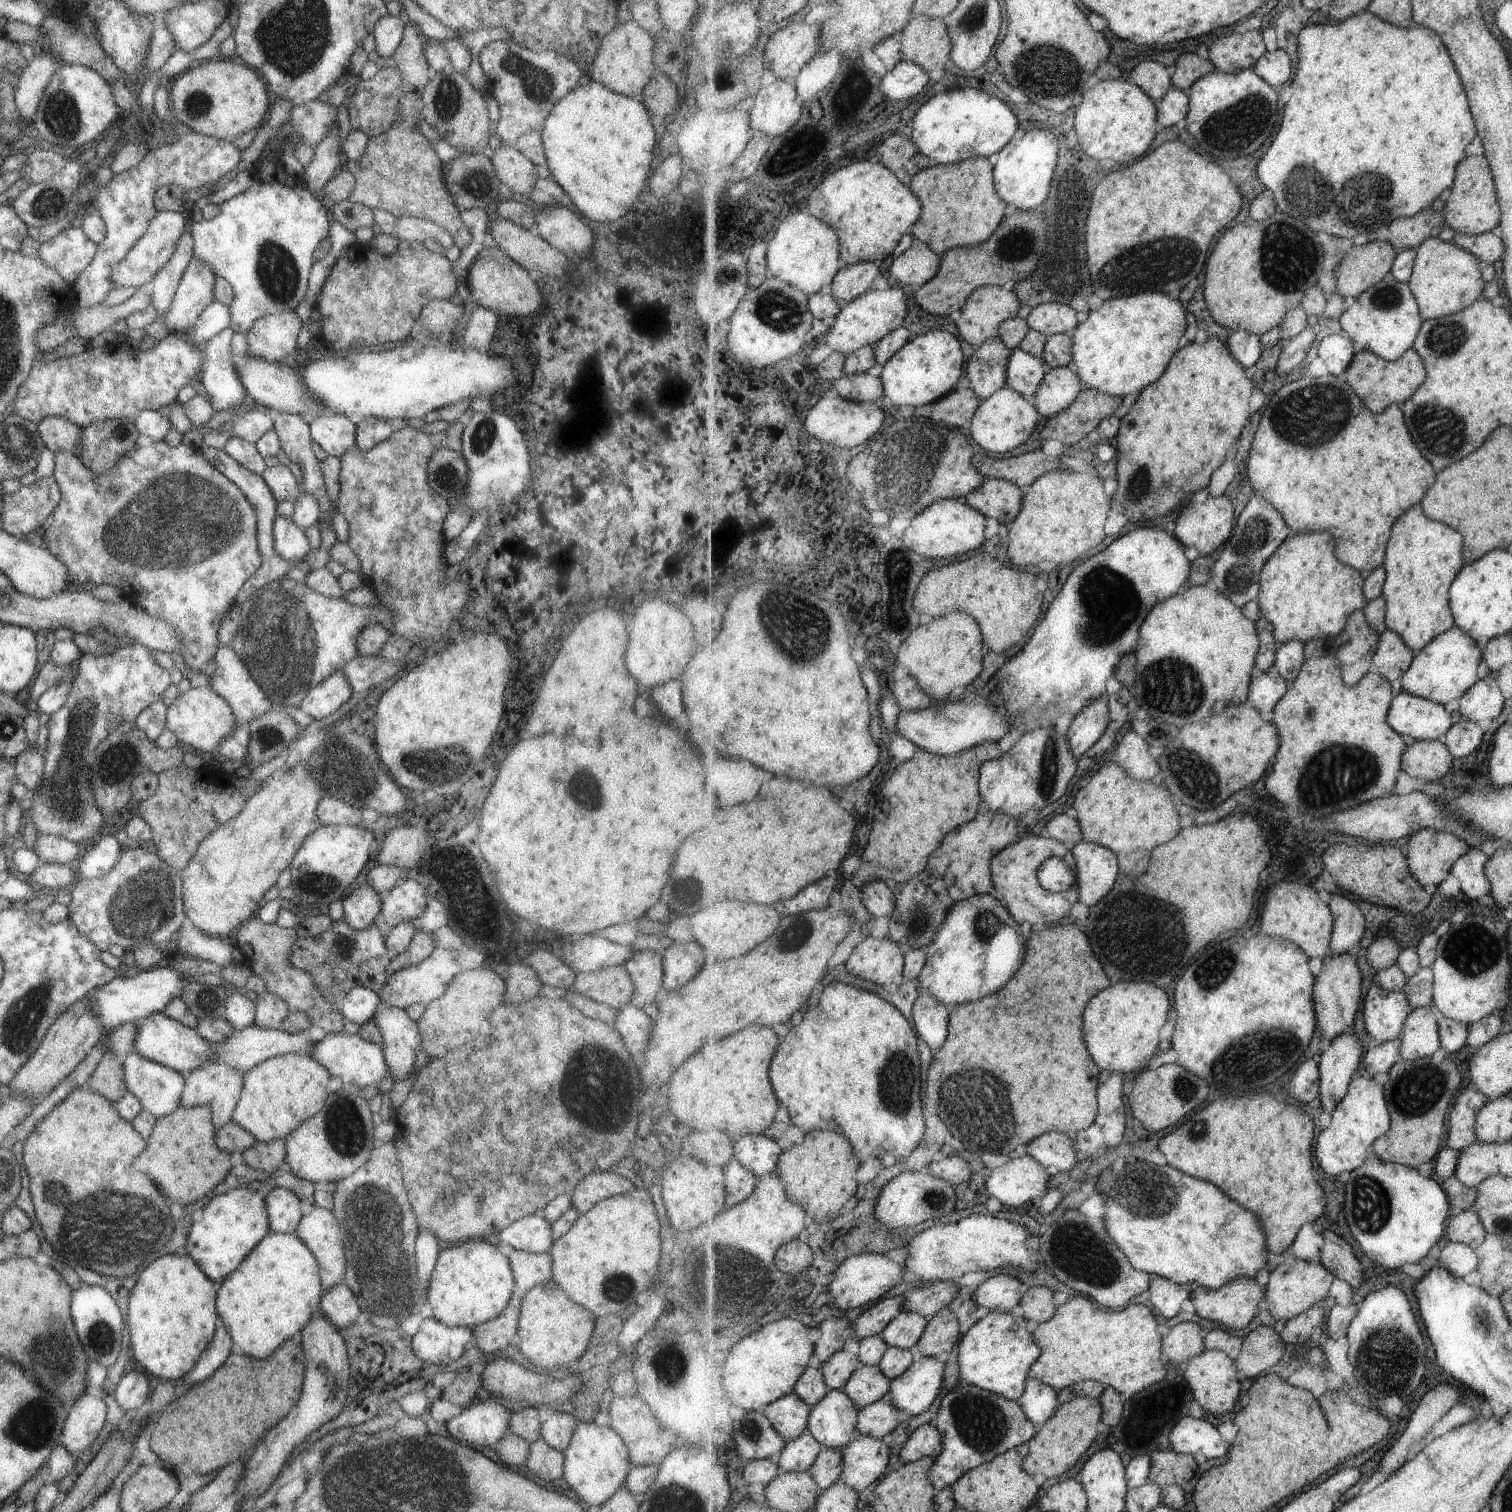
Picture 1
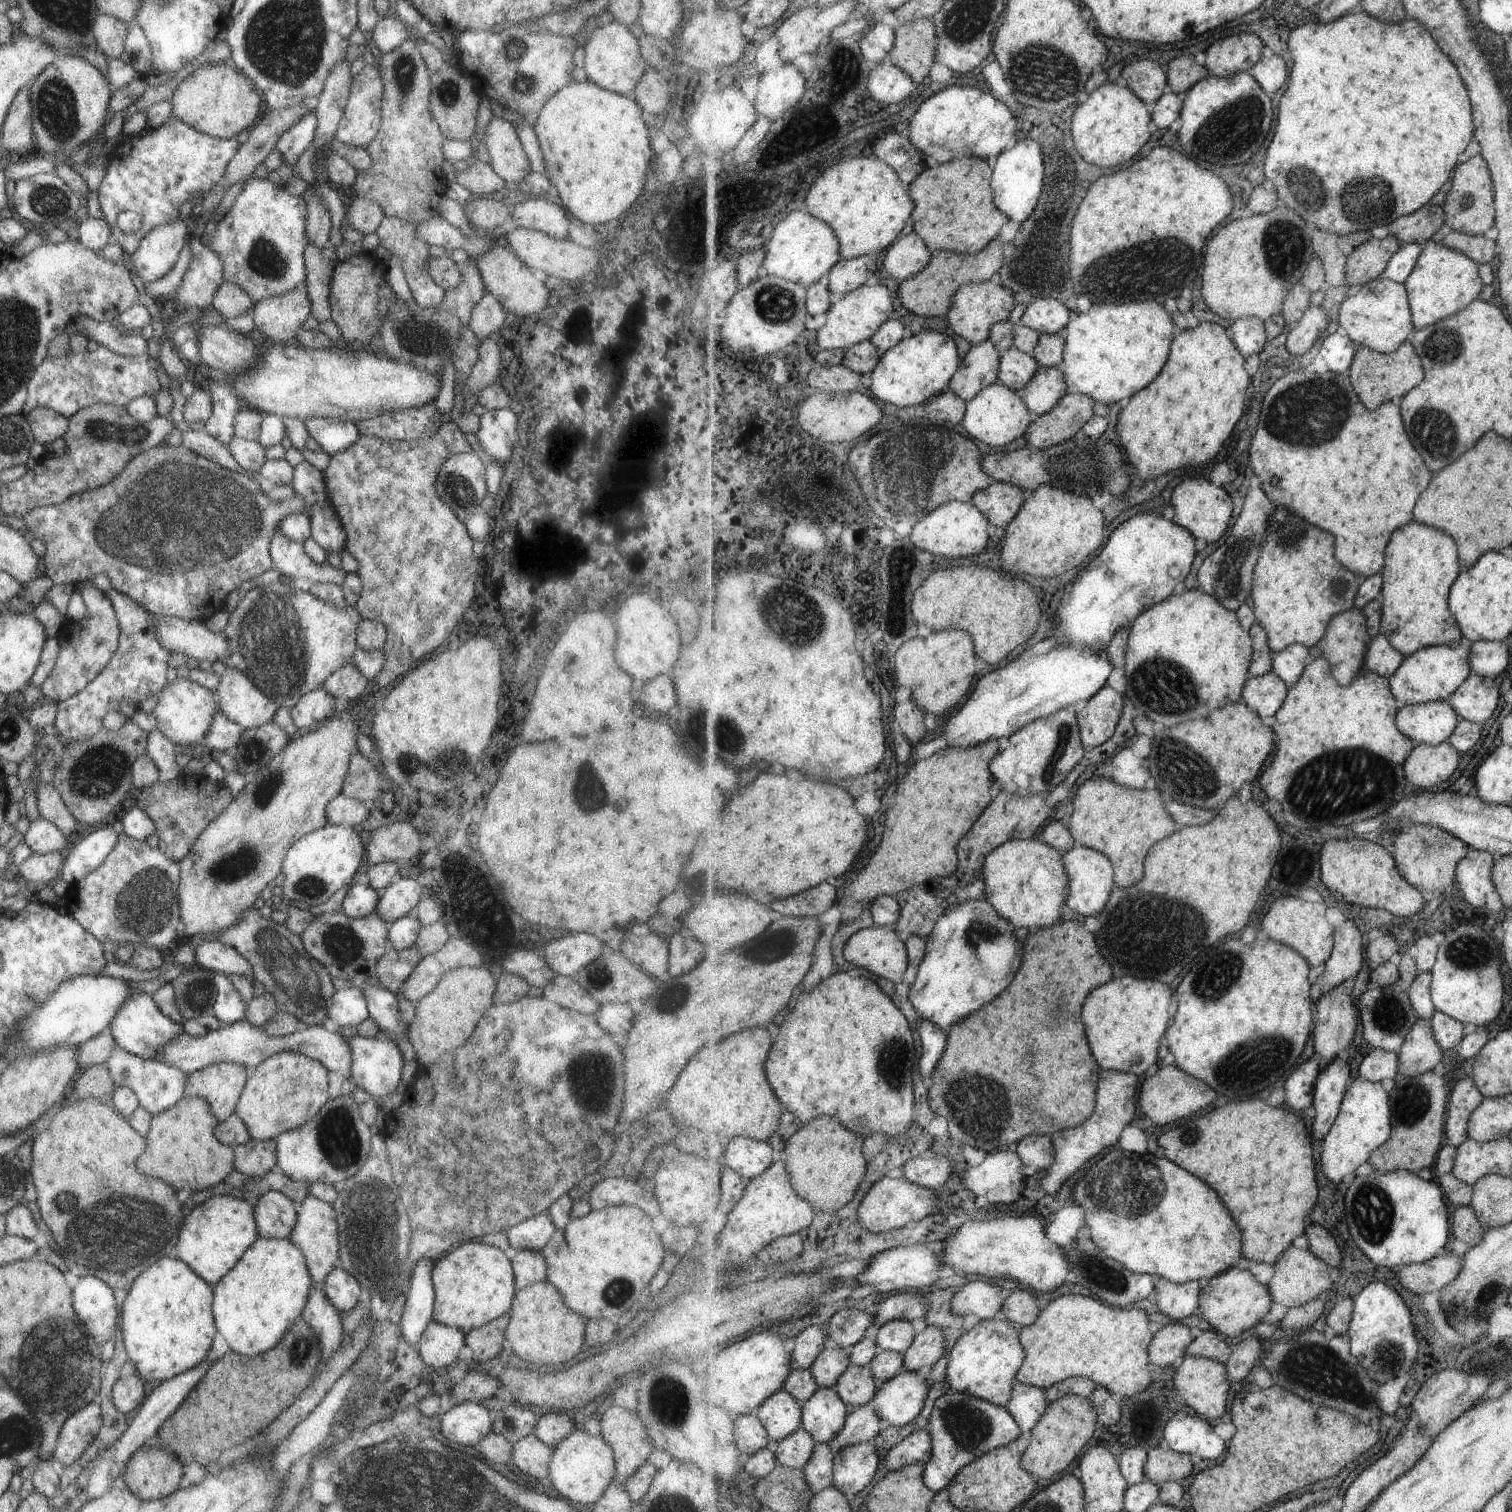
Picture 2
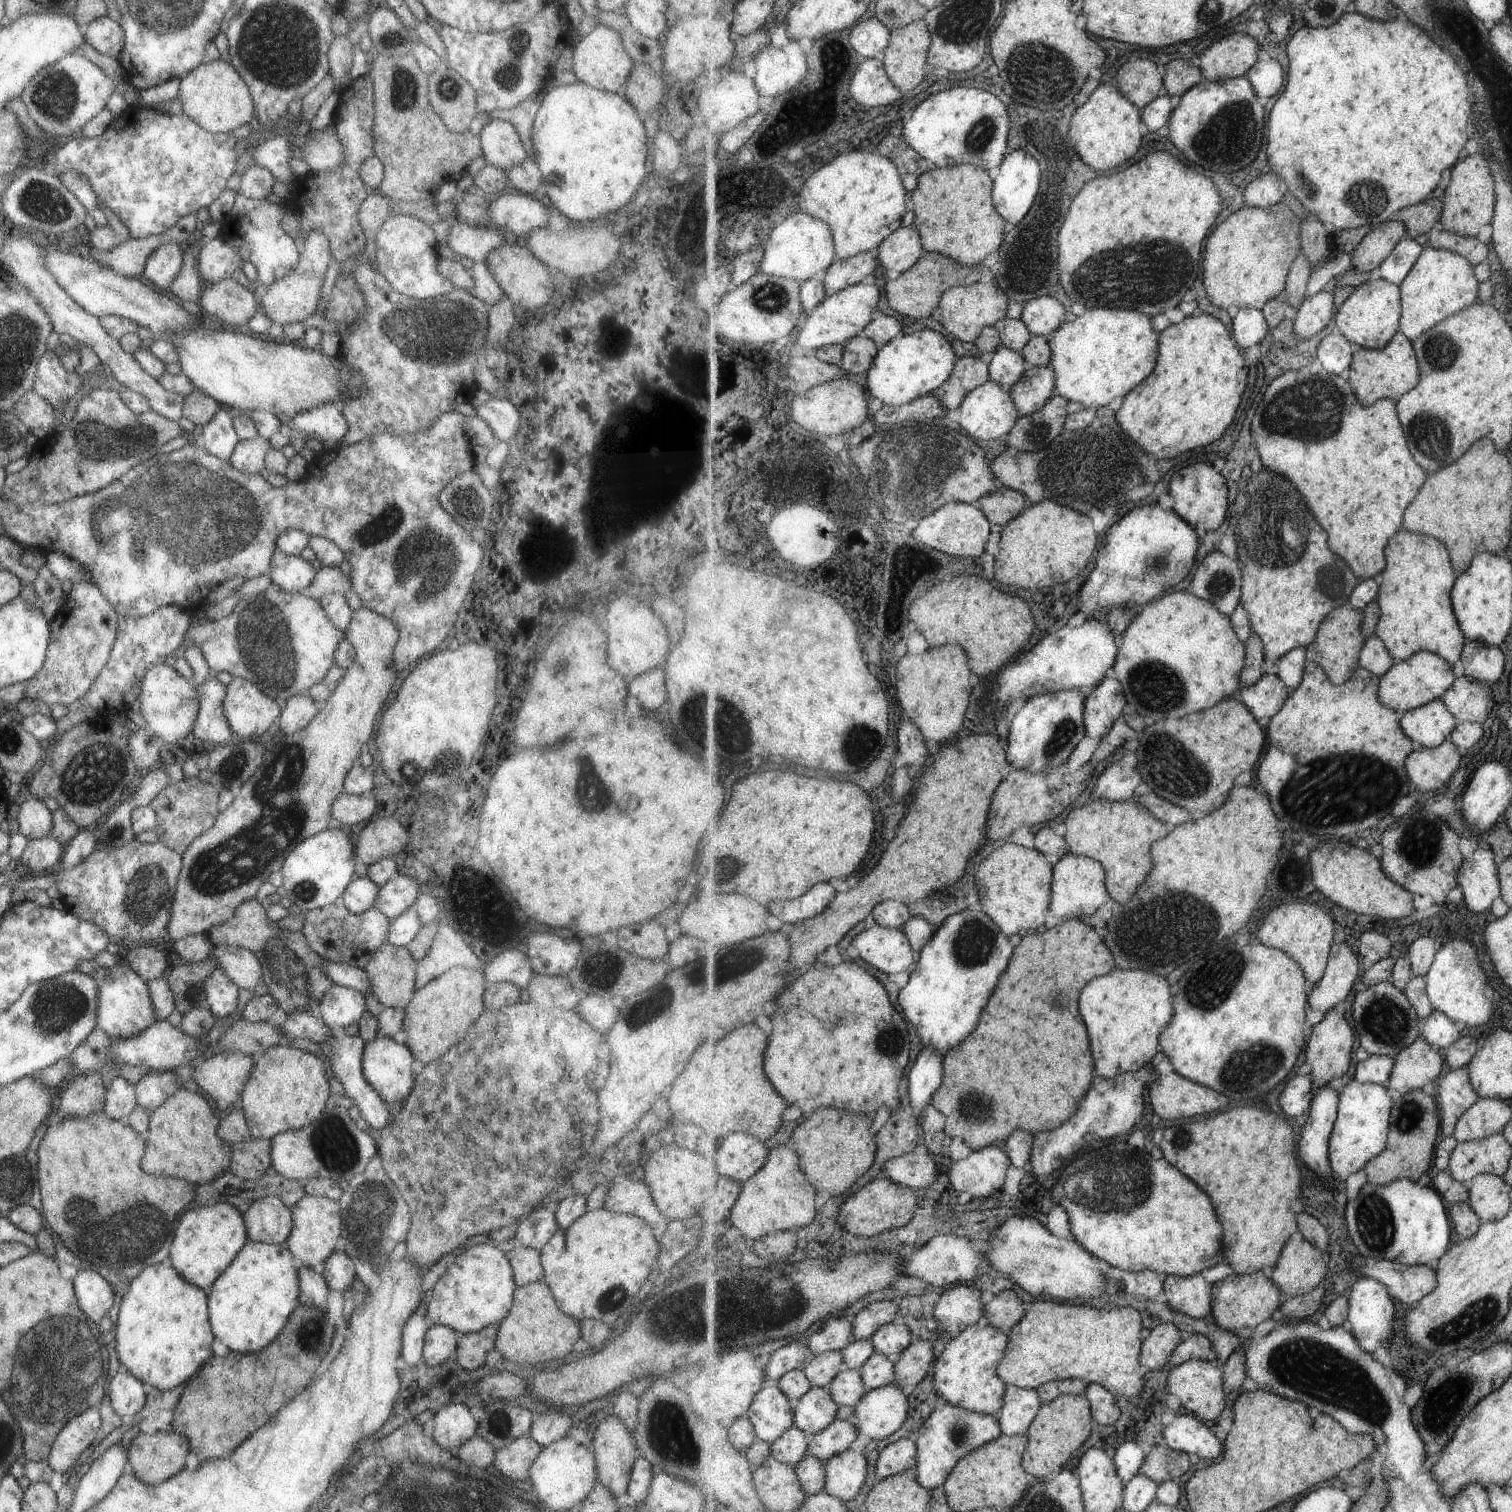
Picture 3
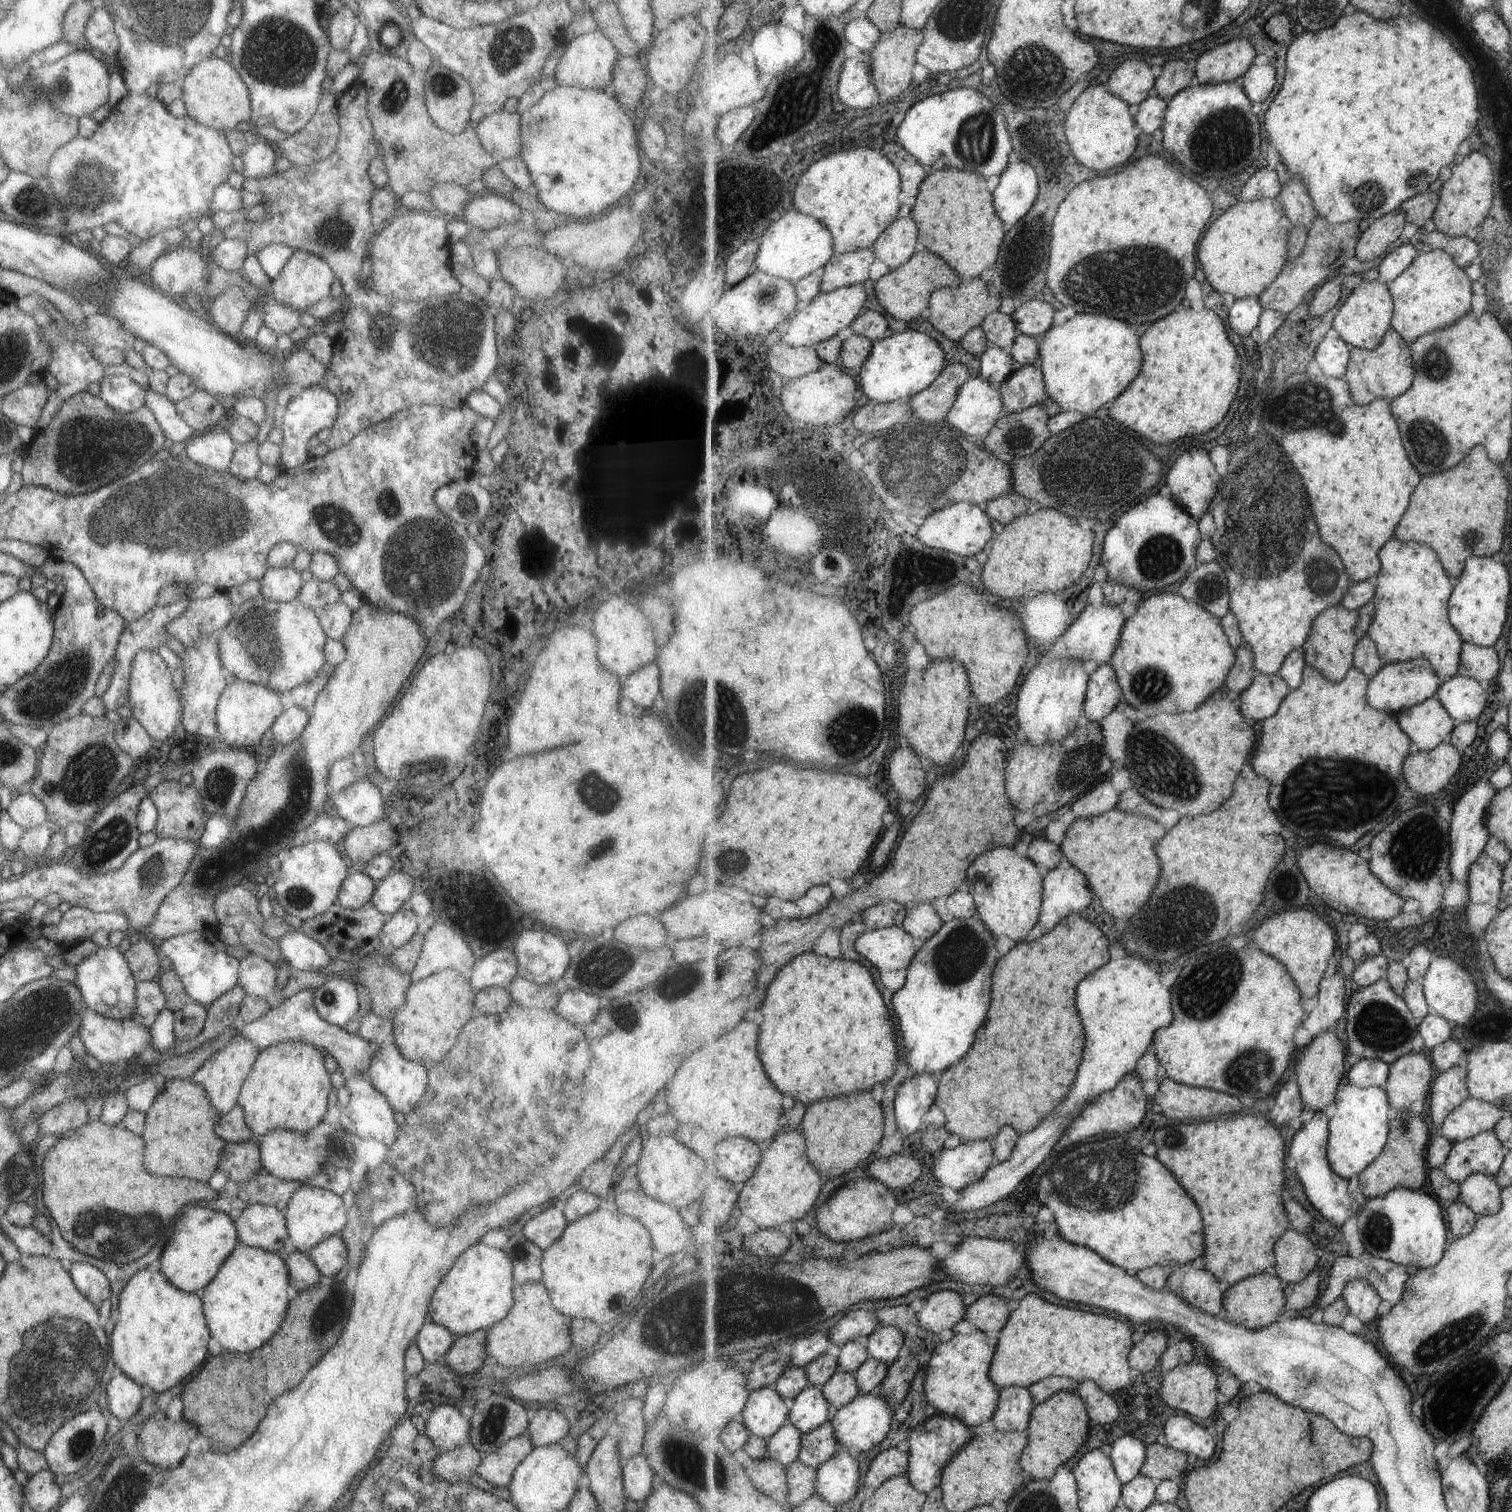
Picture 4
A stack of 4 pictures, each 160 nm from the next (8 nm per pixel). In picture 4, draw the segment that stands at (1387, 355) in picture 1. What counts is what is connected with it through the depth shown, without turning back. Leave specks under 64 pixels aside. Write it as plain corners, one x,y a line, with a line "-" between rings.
1380,279
1360,282
1346,298
1338,313
1334,316
1333,328
1340,338
1360,349
1375,350
1392,329
1395,314
1394,296
1387,282

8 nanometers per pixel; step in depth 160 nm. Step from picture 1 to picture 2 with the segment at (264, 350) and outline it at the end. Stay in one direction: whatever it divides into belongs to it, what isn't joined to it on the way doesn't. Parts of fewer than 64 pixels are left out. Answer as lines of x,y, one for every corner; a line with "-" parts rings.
301,285
272,297
267,297
256,302
251,308
254,328
261,332
261,336
269,343
293,343
295,333
302,328
303,321
310,314
310,302
300,290

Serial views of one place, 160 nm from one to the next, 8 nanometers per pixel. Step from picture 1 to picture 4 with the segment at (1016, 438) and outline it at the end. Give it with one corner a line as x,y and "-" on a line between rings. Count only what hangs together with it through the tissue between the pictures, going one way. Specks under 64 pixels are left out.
978,375
961,387
947,421
969,436
987,438
998,420
1007,415
1000,390

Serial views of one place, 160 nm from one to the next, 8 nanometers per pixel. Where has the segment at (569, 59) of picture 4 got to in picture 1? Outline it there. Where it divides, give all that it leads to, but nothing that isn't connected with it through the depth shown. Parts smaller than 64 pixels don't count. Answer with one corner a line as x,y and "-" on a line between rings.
635,22
617,23
600,40
590,64
589,80
602,84
611,92
640,100
644,86
657,72
652,61
654,39

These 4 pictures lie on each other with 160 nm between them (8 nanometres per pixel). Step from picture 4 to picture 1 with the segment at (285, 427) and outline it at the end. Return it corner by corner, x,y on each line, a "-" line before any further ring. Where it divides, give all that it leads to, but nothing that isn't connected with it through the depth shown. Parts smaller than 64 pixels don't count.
317,415
308,424
308,433
312,442
317,444
328,457
340,457
354,446
353,425
345,415

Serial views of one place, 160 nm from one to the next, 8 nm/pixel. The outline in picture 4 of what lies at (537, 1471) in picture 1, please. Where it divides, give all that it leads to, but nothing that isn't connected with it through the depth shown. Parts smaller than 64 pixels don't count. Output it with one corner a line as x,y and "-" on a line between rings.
525,1430
519,1436
513,1437
493,1450
492,1453
484,1455
475,1473
492,1484
505,1486
510,1481
517,1464
532,1451
533,1447
530,1434

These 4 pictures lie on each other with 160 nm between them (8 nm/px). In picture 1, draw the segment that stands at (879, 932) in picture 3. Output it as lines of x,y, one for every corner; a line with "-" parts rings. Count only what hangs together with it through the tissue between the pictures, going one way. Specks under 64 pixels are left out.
868,934
847,959
845,966
852,975
885,987
889,992
898,991
907,980
904,976
905,952
900,944
889,937
877,940

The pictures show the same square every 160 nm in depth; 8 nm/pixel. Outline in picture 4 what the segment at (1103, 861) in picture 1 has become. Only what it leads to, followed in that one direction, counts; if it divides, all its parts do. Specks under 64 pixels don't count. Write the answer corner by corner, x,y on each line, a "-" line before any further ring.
1069,862
1044,876
1044,901
1040,926
1043,934
1051,932
1069,915
1087,910
1097,900
1089,877

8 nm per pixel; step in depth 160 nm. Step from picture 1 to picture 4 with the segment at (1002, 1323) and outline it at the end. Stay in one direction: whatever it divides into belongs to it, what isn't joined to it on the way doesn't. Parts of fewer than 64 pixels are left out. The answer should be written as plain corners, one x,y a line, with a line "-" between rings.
976,1329
969,1335
958,1334
935,1347
926,1368
924,1389
932,1412
959,1417
972,1427
990,1421
998,1411
1001,1388
991,1378
990,1368
999,1340

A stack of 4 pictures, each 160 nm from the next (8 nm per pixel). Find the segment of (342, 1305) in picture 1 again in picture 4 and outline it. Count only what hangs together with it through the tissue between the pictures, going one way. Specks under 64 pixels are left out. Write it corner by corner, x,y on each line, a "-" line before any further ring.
331,1235
311,1247
307,1256
323,1279
331,1278
349,1260
350,1240

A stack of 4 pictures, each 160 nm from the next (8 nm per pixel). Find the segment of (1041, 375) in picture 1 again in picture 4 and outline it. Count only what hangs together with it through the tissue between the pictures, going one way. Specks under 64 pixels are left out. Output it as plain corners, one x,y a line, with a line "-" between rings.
989,344
980,357
982,365
978,374
981,375
981,378
990,381
996,389
999,389
1021,367
1010,352
993,344

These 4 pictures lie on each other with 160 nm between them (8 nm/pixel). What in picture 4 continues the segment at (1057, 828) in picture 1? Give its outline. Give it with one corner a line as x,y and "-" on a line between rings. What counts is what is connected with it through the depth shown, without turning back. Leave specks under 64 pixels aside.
1039,835
1033,840
1033,844
1027,850
1027,857
1019,854
1015,847
997,847
982,854
969,867
967,880
972,883
970,893
976,900
976,907
983,922
991,929
993,935
1007,936
1017,943
1023,942
1029,936
1029,932
1037,926
1042,915
1044,901
1044,876
1050,870
1063,865
1066,862
1064,852
1060,845
1049,840
1045,835

